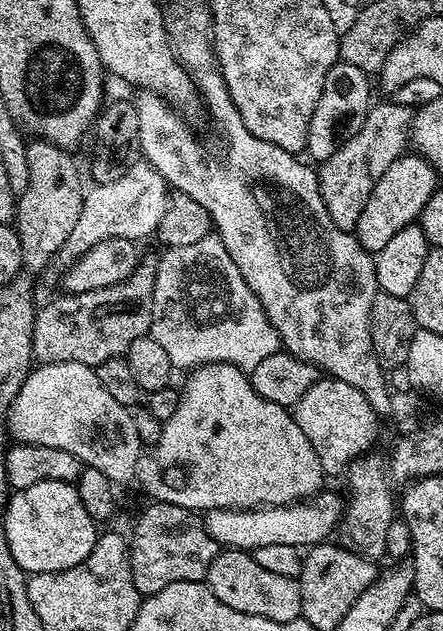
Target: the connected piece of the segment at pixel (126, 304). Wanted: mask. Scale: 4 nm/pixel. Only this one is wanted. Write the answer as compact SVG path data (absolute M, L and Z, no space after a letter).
M143 257L138 267L123 282L112 284L103 290L93 290L83 294L63 293L62 298L55 300L34 315L34 331L32 332L32 348L34 357L39 363L44 362L79 362L85 366L98 367L106 360L121 358L132 344L132 340L140 340L150 333L152 324L152 304L154 303L154 281L158 263L152 257Z

